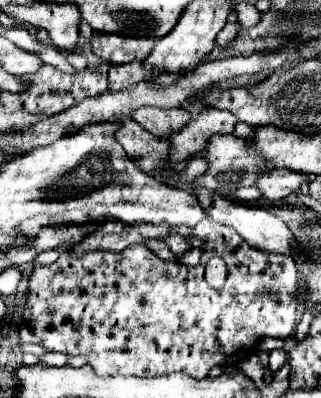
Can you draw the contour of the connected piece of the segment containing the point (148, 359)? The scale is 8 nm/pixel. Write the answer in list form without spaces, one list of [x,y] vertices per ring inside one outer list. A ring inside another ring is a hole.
[[[203,219],[193,233],[205,241],[201,251],[207,259],[219,255],[227,263],[229,275],[223,289],[213,289],[205,283],[203,263],[191,267],[177,261],[163,261],[145,245],[131,245],[119,253],[97,251],[85,257],[63,253],[49,265],[49,305],[25,305],[25,325],[41,339],[47,351],[83,357],[99,377],[185,373],[193,379],[203,379],[213,367],[237,365],[247,359],[265,337],[287,339],[297,325],[297,297],[303,287],[295,261],[283,255],[261,253],[247,243],[233,247],[223,235],[209,233],[207,223],[209,221]]]

